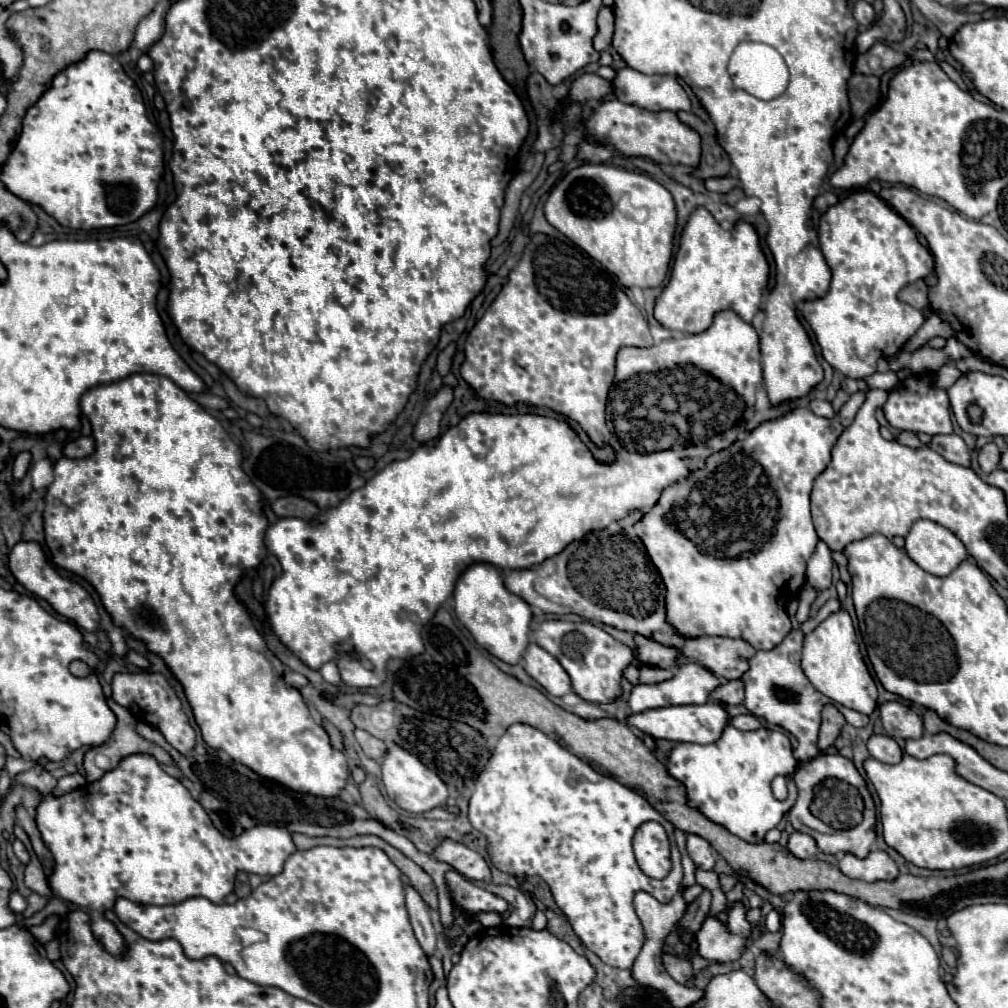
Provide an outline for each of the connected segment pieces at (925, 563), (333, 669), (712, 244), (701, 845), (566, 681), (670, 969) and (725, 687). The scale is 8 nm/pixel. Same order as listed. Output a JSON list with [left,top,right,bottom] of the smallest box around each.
[[906,520,968,576],[320,660,342,684],[654,208,770,334],[686,834,716,870],[524,644,574,696],[662,954,692,984],[712,680,744,704]]

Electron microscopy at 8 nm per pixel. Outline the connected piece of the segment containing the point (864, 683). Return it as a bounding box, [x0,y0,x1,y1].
[802,610,878,714]

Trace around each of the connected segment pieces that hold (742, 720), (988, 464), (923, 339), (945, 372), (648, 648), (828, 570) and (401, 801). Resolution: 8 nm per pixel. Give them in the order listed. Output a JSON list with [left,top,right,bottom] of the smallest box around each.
[[730,714,762,730],[978,442,1000,474],[904,312,952,352],[936,364,962,390],[634,634,680,668],[806,542,832,588],[382,744,448,814]]

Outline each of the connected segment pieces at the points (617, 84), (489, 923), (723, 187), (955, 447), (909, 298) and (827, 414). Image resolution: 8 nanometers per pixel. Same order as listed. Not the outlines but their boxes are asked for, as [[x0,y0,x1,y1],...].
[[614,68,692,112],[474,912,502,928],[706,176,738,192],[928,434,970,466],[898,280,930,312],[810,400,834,418]]

